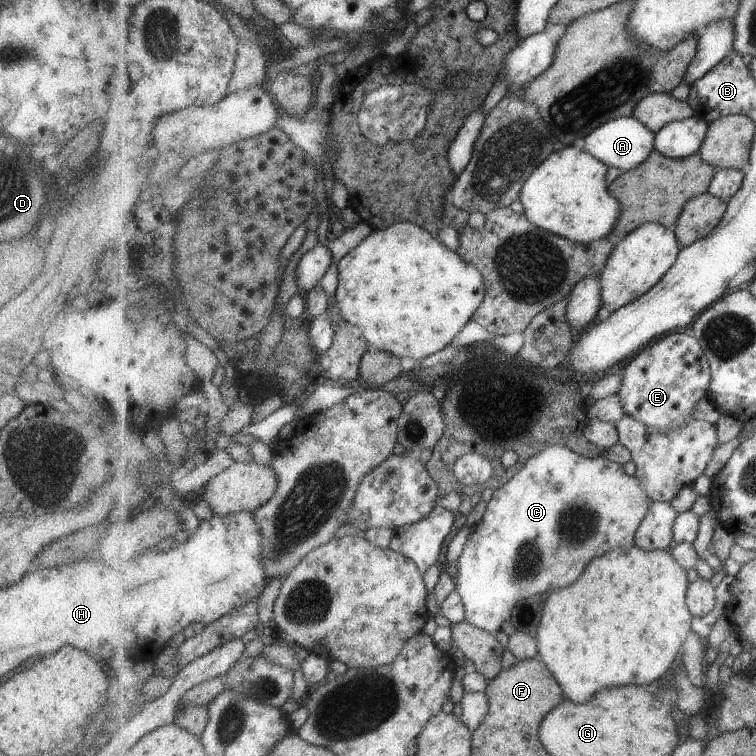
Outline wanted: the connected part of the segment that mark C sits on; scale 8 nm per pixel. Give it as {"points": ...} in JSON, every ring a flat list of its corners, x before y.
{"points":[[553,445,551,448,545,448,537,456,533,456,531,460,519,470,513,478,509,480,504,486,501,486,488,502,488,507,482,521,475,527,471,536,465,546,465,550,458,561,458,574,456,579,456,590,461,594,464,601,464,606,467,612,467,619,470,624,487,630,491,633,496,633,501,630,501,626,505,622,510,621,511,612,517,606,519,600,529,598,535,594,542,594,548,591,558,591,559,589,568,588,571,584,575,584,580,580,581,574,585,572,585,568,597,557,604,556,607,552,613,551,615,548,632,548,636,545,637,528,641,526,641,522,649,512,649,504,652,500,647,496,645,486,641,484,641,480,637,480,637,476,629,476,625,472,625,468,617,462,611,462,603,456,596,458,585,458,577,452,573,452,571,448,562,445]]}

